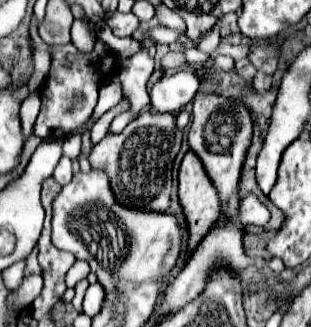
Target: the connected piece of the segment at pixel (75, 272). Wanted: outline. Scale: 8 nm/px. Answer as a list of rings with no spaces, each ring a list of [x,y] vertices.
[[[76,260],[72,264],[72,268],[68,270],[68,274],[66,274],[66,286],[68,288],[74,288],[76,282],[82,280],[82,278],[86,278],[88,274],[90,274],[90,266],[84,260]]]

